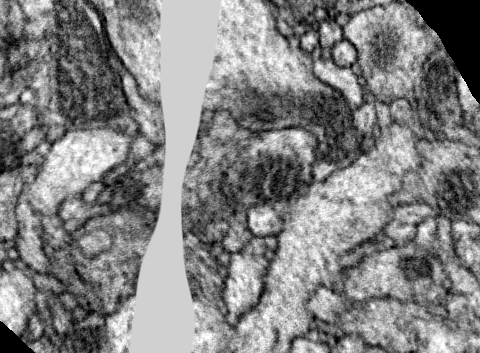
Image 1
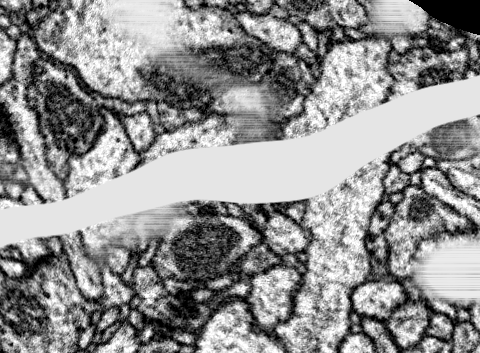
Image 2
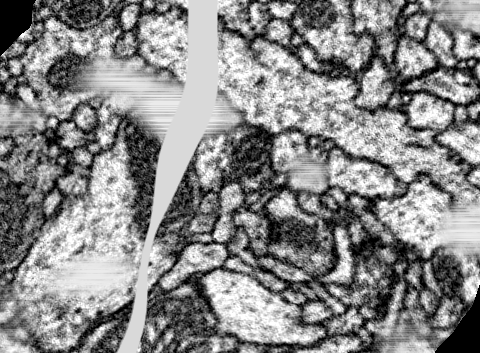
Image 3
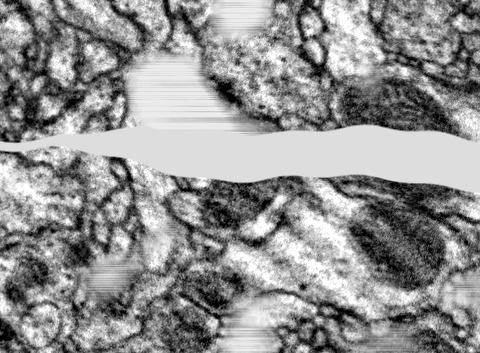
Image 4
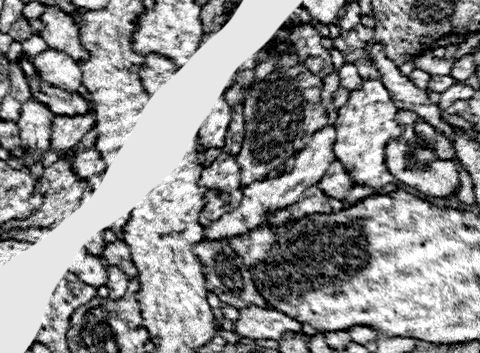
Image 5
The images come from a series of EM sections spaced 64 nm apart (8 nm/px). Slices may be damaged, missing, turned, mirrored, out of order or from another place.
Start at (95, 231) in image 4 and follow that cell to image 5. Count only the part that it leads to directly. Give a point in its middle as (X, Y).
(120, 255)

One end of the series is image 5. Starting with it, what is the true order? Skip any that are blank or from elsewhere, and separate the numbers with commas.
5, 2, 3, 1, 4

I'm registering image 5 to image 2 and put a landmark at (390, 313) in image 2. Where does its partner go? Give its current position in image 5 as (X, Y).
(59, 119)

